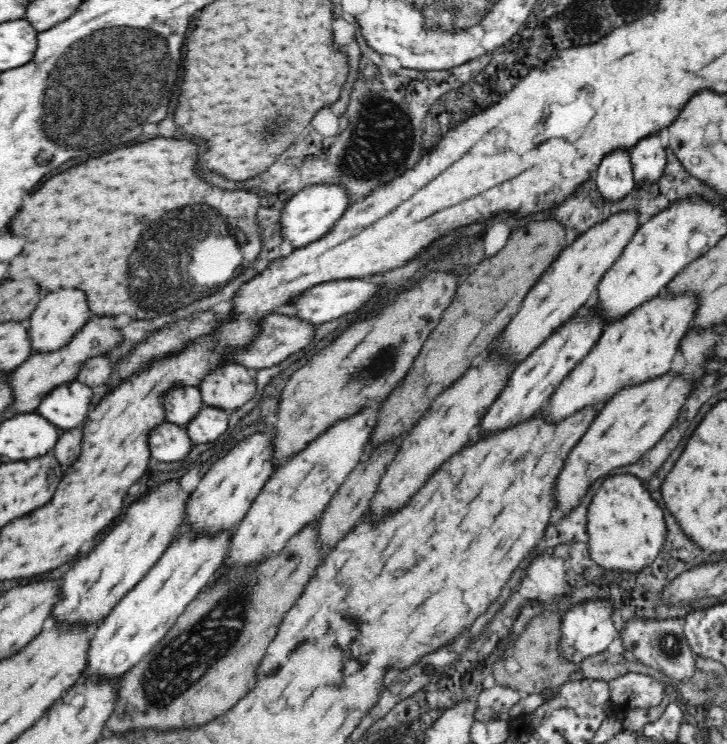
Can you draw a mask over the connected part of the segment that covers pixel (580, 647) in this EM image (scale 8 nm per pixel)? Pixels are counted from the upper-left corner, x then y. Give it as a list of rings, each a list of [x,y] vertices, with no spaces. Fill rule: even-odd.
[[[588,600],[572,606],[562,618],[560,631],[560,651],[564,659],[573,663],[579,663],[582,659],[606,651],[610,642],[620,634],[612,622],[612,604],[600,600]]]

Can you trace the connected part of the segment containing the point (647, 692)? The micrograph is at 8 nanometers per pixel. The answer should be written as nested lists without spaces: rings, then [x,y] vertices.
[[[628,671],[624,676],[609,680],[610,702],[630,708],[652,709],[662,702],[665,685],[648,674]]]

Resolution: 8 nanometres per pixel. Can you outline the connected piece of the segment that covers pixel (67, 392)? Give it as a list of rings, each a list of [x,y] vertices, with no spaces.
[[[78,381],[61,384],[42,399],[35,412],[60,430],[81,427],[92,408],[92,389]]]

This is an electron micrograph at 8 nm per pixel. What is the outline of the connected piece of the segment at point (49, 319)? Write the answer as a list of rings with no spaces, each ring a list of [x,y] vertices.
[[[60,290],[46,294],[30,316],[30,343],[34,353],[52,353],[64,348],[88,323],[91,314],[82,290]]]

